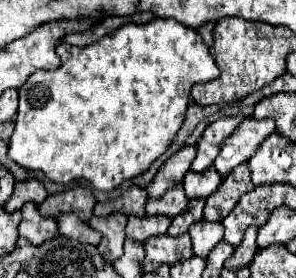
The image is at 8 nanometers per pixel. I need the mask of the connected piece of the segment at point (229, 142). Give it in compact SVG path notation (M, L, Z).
M255 117L243 119L239 127L223 141L221 153L217 155L213 167L221 177L225 177L239 163L249 161L257 151L257 145L271 133L275 133L275 121Z

